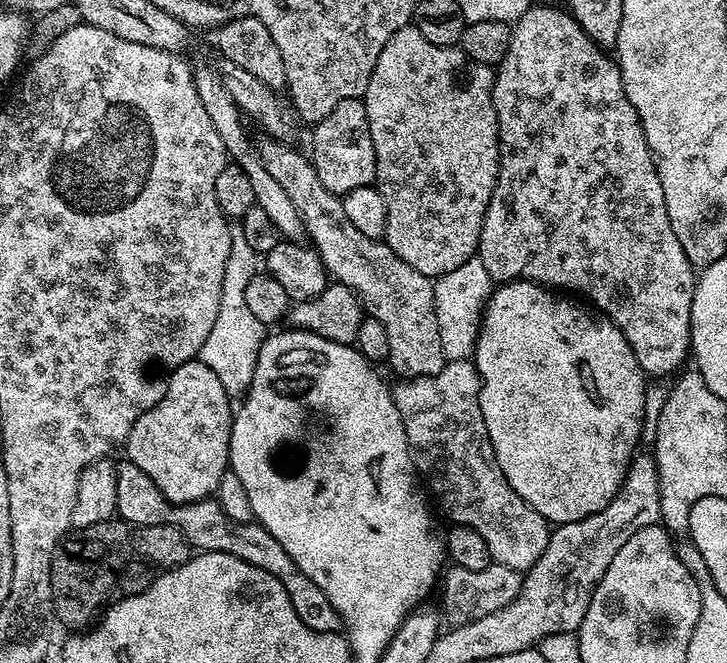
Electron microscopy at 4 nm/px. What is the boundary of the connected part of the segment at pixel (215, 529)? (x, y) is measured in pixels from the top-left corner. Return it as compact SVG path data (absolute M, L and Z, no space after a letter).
M127 458L121 460L122 462L119 461L116 464L116 481L118 482L116 516L125 524L142 527L169 524L181 531L193 549L200 552L234 554L234 558L242 558L246 562L266 570L266 574L274 574L274 578L278 578L278 582L282 582L286 594L290 594L294 614L298 614L298 618L302 618L302 622L306 622L306 626L310 626L310 630L341 631L340 615L338 610L334 610L334 606L330 606L330 598L326 598L326 594L322 594L322 590L318 590L318 586L314 586L314 582L310 582L310 578L306 578L306 574L302 574L302 570L298 570L298 566L290 558L290 554L286 554L286 550L282 550L278 538L274 538L274 534L270 534L270 530L266 530L252 520L234 522L214 498L189 504L171 504L158 490L158 486L154 486L154 482L150 482L150 478L146 478L146 474L142 474L142 470L138 470L138 466L134 466L132 460Z

